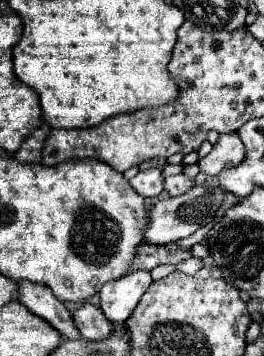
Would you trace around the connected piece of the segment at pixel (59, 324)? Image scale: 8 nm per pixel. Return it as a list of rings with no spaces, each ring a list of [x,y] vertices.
[[[20,281],[16,285],[18,285],[18,301],[22,305],[26,305],[34,315],[40,315],[42,319],[46,319],[64,337],[80,339],[80,333],[74,327],[70,311],[60,299],[56,299],[52,289],[30,281]]]

